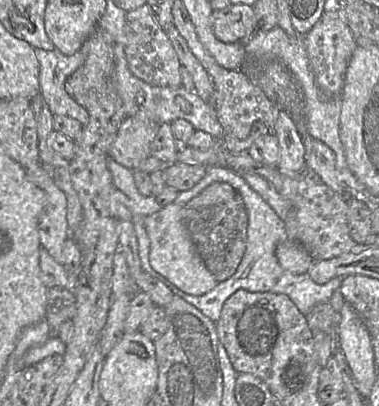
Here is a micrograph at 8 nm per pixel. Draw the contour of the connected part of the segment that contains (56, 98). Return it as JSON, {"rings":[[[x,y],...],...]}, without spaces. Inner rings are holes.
{"rings":[[[34,48],[39,62],[40,93],[53,115],[65,115],[78,120],[83,126],[89,121],[87,110],[65,90],[65,82],[84,63],[84,55],[76,52],[67,56],[58,49]]]}

